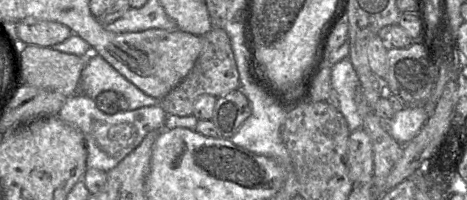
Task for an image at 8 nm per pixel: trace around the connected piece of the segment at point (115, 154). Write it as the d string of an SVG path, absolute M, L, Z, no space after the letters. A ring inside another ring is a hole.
M77 92L66 99L58 116L83 134L87 149L87 168L108 172L136 149L149 132L164 129L168 115L160 105L107 114L97 107L94 99Z

